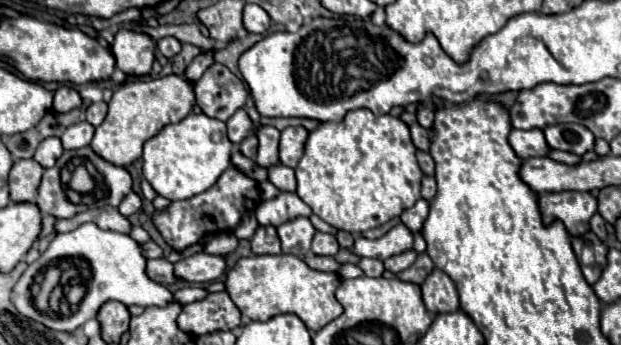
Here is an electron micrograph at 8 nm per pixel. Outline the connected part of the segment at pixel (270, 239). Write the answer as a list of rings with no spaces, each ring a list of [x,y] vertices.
[[[258,226],[250,244],[252,244],[254,254],[280,254],[282,252],[280,238],[274,226]]]

